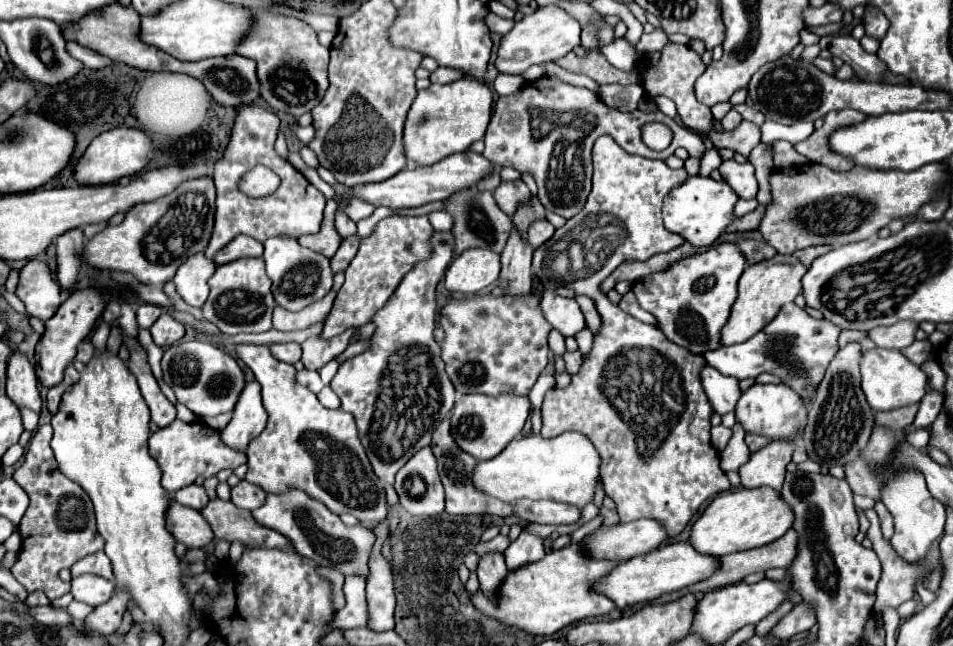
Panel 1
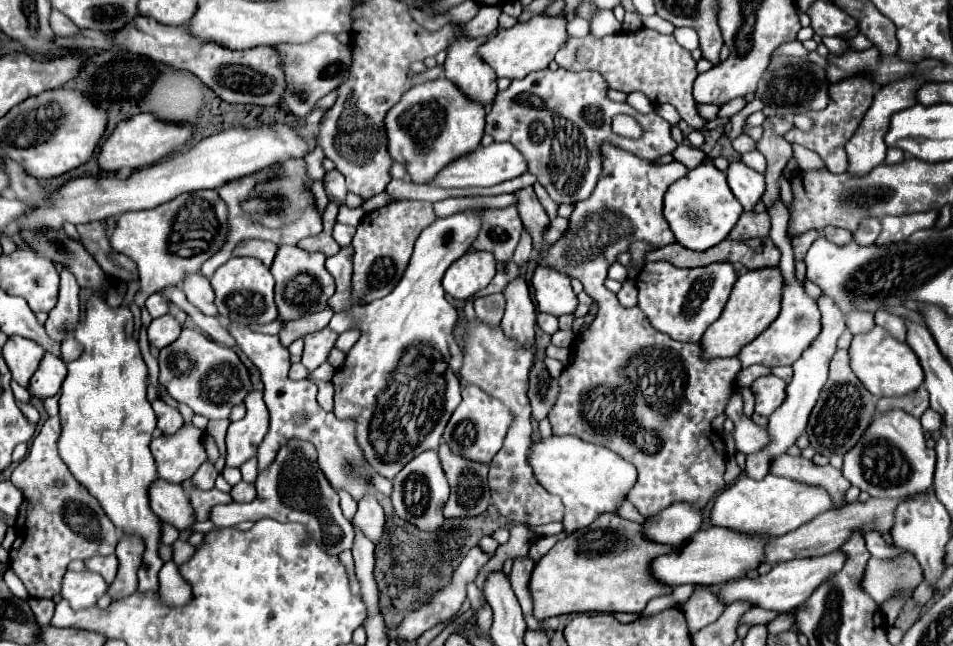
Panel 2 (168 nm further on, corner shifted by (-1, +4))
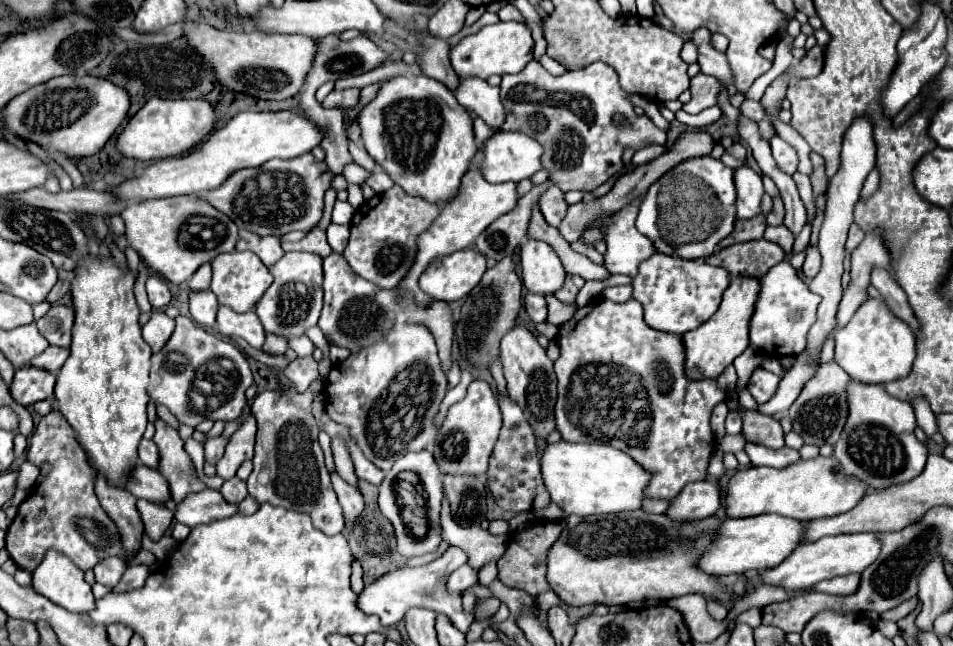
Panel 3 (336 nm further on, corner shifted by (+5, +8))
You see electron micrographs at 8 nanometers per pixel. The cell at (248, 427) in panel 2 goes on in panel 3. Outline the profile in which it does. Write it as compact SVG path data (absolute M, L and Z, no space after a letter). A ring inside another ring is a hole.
M250 413L244 417L236 433L228 439L224 457L216 463L216 471L222 479L232 479L242 461L254 457L254 439L256 439L256 419Z

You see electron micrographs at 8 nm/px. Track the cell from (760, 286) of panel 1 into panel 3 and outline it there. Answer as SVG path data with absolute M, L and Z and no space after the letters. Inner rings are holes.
M732 277L718 311L698 329L682 335L686 347L686 375L690 379L718 377L746 347L748 347L748 327L750 313L754 313L760 295L760 279L756 277Z

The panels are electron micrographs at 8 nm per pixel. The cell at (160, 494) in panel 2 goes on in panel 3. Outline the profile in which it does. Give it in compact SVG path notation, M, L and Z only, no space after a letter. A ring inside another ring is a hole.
M138 465L132 469L132 473L126 481L126 489L134 497L152 501L156 505L164 505L170 499L168 497L168 481L164 481L164 477L160 477L158 469L148 469L144 465Z

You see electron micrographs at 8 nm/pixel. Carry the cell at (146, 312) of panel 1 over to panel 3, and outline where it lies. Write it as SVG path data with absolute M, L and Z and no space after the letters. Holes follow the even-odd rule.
M150 275L146 281L146 291L148 291L148 299L152 303L154 309L162 309L170 303L170 291L168 291L168 283L158 277L158 275Z

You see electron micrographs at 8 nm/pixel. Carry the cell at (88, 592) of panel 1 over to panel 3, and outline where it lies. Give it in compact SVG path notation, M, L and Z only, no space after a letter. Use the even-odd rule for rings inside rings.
M46 553L40 567L32 573L32 587L36 593L72 613L88 613L94 609L92 587L86 583L84 571L62 553Z

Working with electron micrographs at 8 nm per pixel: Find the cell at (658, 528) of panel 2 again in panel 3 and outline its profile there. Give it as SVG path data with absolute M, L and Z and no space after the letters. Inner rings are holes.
M714 481L688 483L672 501L666 511L672 521L694 521L710 517L720 507L720 491Z

